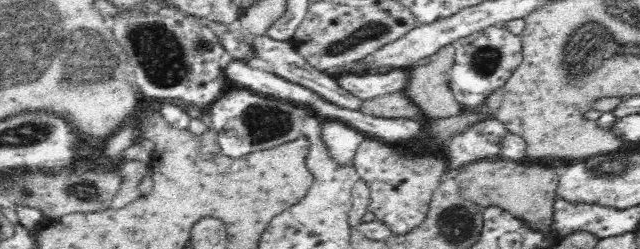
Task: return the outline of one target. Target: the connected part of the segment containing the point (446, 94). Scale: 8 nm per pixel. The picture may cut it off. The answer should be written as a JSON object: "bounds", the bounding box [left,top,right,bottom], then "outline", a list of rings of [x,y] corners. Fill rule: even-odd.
{"bounds":[403,44,462,119],"outline":[[[452,44],[443,46],[438,52],[429,56],[430,62],[408,68],[408,84],[403,92],[428,119],[450,118],[458,116],[462,110],[449,85],[449,72],[454,62],[455,48]]]}

